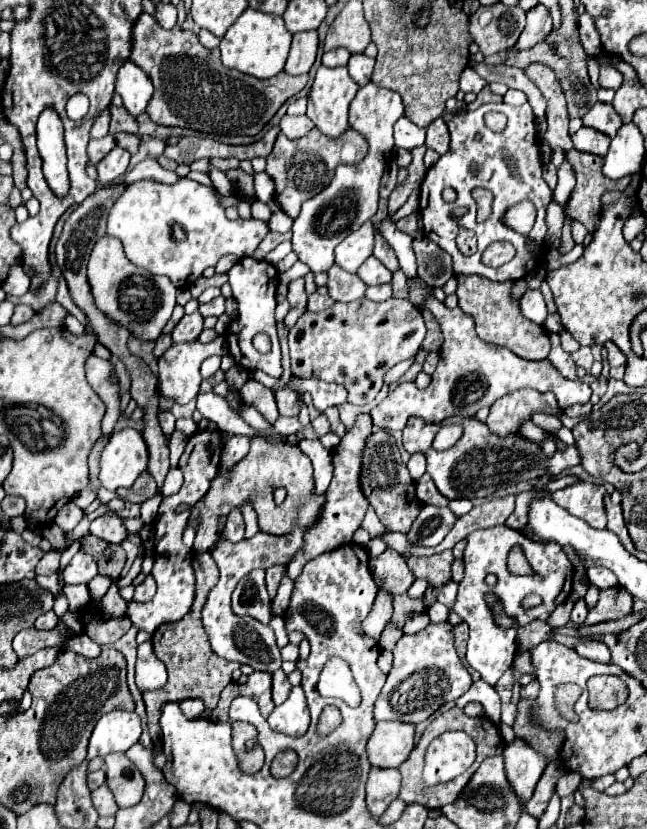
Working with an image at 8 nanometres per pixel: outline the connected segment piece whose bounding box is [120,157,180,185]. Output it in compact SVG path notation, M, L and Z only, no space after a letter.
M144 159L144 161L140 161L120 183L124 183L124 185L130 185L130 183L134 183L134 181L138 181L138 179L152 179L152 181L160 181L160 183L176 183L180 177L174 173L174 171L166 171L166 169L162 169L160 165L158 165L158 161L154 161L154 159Z

